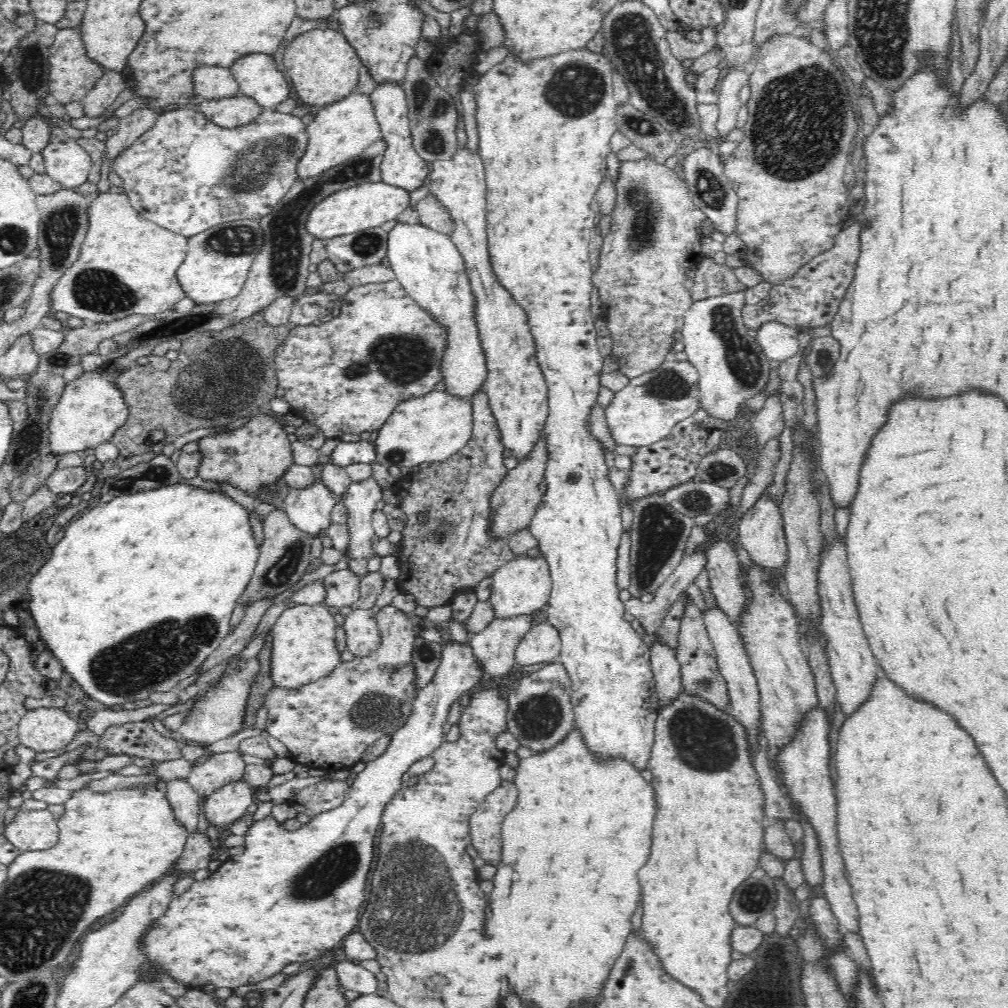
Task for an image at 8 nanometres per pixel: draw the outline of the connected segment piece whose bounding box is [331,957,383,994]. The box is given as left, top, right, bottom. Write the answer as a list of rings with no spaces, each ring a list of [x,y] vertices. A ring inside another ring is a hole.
[[[337,957],[331,967],[334,969],[337,981],[343,990],[368,994],[383,987],[381,977],[372,974],[360,964],[354,964]]]

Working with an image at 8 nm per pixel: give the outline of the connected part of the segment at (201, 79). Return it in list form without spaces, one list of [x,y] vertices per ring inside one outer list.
[[[218,66],[194,70],[193,87],[195,94],[205,99],[223,99],[240,94],[239,85],[230,70]]]

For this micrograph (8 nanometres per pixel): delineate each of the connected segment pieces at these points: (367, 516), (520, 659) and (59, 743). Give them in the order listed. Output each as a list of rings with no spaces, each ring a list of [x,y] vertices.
[[[374,478],[363,482],[350,483],[347,491],[341,497],[341,503],[346,506],[348,516],[348,544],[344,551],[346,568],[354,576],[363,577],[370,556],[373,554],[372,537],[375,536],[371,516],[376,503],[382,500],[382,488]]]
[[[546,622],[532,625],[513,648],[513,660],[523,666],[556,661],[561,649],[558,633]]]
[[[39,707],[18,721],[19,744],[34,752],[62,749],[78,732],[78,722],[64,708]]]

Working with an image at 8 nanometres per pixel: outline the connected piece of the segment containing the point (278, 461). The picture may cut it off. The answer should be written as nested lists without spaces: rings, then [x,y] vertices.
[[[256,414],[240,429],[202,438],[199,441],[202,457],[197,477],[214,484],[230,484],[252,498],[260,496],[266,488],[276,484],[276,480],[283,478],[294,464],[284,427],[275,417]]]

